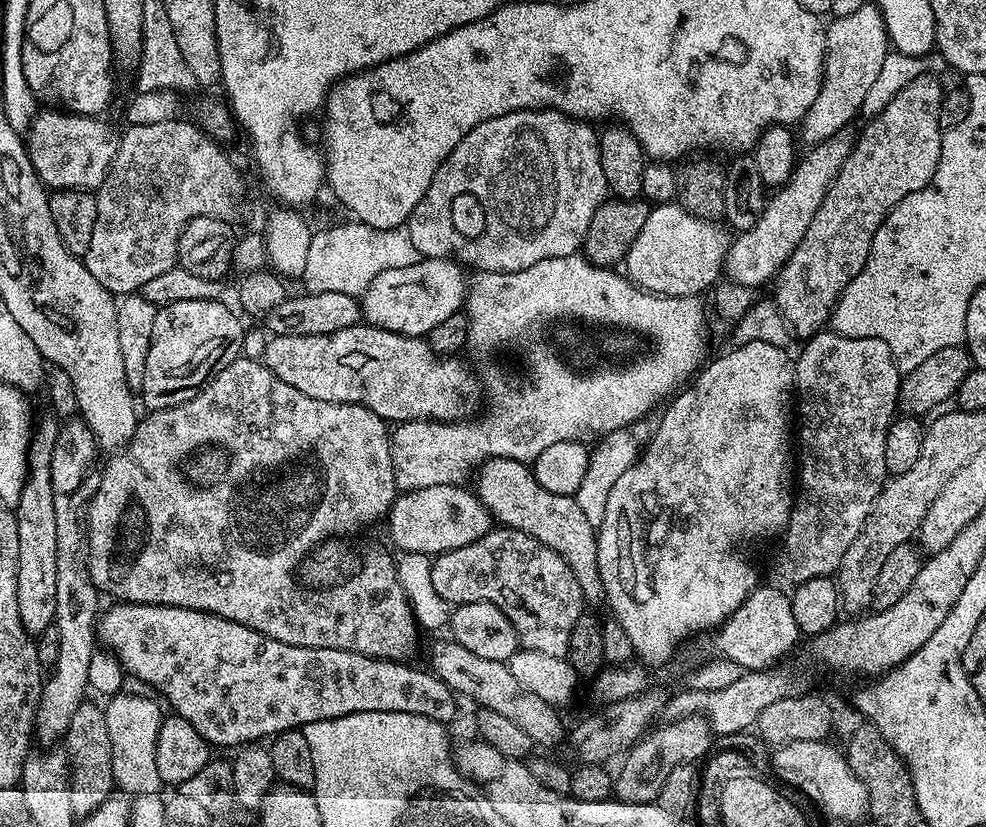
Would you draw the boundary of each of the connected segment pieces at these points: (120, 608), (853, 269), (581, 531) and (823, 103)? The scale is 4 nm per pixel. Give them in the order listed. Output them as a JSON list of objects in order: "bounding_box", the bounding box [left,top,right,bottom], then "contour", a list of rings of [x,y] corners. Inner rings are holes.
[{"bounding_box":[96,602,457,749],"contour":[[[127,602],[113,605],[99,613],[96,625],[99,643],[103,647],[105,644],[104,648],[115,656],[129,677],[137,676],[142,683],[157,688],[168,699],[172,707],[169,709],[186,718],[186,722],[215,747],[217,744],[220,748],[235,749],[264,742],[264,739],[267,741],[283,732],[302,730],[307,724],[342,718],[346,714],[422,714],[422,718],[430,718],[445,726],[451,725],[456,716],[457,693],[427,667],[411,668],[413,665],[408,662],[379,660],[350,650],[286,646],[286,642],[278,642],[278,638],[270,638],[233,620],[193,608]]]},{"bounding_box":[774,74,945,338],"contour":[[[931,74],[919,76],[900,90],[880,113],[871,117],[864,129],[859,129],[852,153],[846,162],[842,162],[842,170],[838,170],[834,182],[826,190],[826,198],[822,198],[822,206],[818,206],[814,222],[806,226],[806,238],[798,242],[798,250],[794,250],[774,281],[776,311],[784,317],[785,325],[795,335],[797,332],[803,338],[811,338],[831,321],[838,298],[862,270],[862,266],[866,266],[878,226],[882,226],[894,206],[902,202],[902,198],[922,190],[934,178],[942,150],[938,110],[942,106],[945,91],[945,85],[940,85]]]},{"bounding_box":[475,458,605,605],"contour":[[[510,458],[488,460],[480,465],[475,476],[476,497],[486,506],[497,525],[522,530],[522,534],[538,538],[542,546],[550,546],[550,550],[554,550],[554,554],[562,557],[566,566],[574,570],[574,578],[578,578],[578,586],[585,601],[589,605],[605,603],[604,583],[598,570],[598,530],[590,526],[586,513],[579,508],[575,496],[550,494],[550,490],[542,490],[531,467]]]},{"bounding_box":[798,2,890,146],"contour":[[[866,2],[862,10],[854,14],[835,17],[827,25],[824,33],[824,77],[818,90],[818,98],[814,106],[804,115],[798,128],[798,136],[808,146],[821,144],[830,134],[838,134],[838,130],[849,127],[858,113],[863,109],[864,99],[870,86],[878,78],[882,70],[882,62],[886,62],[890,51],[890,41],[884,15],[875,3]]]}]

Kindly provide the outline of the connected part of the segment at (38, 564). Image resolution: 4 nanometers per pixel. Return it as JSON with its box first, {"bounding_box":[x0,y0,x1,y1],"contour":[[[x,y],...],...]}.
{"bounding_box":[14,414,61,638],"contour":[[[45,414],[41,420],[39,417],[32,434],[32,441],[28,444],[28,477],[24,479],[22,494],[14,509],[18,522],[18,618],[22,618],[22,626],[33,638],[39,637],[41,632],[45,632],[56,623],[58,525],[54,518],[54,486],[50,486],[50,460],[54,454],[54,446],[58,442],[61,427],[61,421],[51,414]]]}

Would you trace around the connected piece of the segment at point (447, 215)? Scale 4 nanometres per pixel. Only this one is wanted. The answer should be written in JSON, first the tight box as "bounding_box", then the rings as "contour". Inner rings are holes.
{"bounding_box":[407,110,609,272],"contour":[[[551,110],[507,112],[498,118],[478,122],[470,134],[461,136],[458,146],[438,166],[422,202],[414,206],[407,222],[414,250],[430,260],[454,260],[461,265],[477,264],[481,272],[517,272],[546,258],[575,256],[581,251],[584,235],[594,210],[609,195],[606,174],[602,174],[600,137],[591,123],[575,120]],[[473,196],[484,211],[484,229],[475,240],[456,221],[456,200]]]}

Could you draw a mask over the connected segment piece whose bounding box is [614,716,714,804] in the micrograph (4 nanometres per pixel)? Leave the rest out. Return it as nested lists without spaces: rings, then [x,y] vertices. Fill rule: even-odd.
[[[684,716],[665,723],[665,728],[649,731],[636,741],[623,757],[624,765],[614,776],[614,796],[628,804],[650,804],[659,801],[662,785],[670,770],[679,764],[696,764],[709,755],[714,733],[703,716]]]

